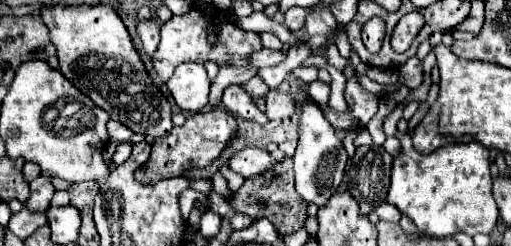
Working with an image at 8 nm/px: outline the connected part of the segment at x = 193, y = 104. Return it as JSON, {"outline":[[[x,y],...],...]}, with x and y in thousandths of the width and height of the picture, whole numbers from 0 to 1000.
{"outline":[[[366,252],[346,268],[327,358],[358,455],[389,455],[409,407],[409,309],[397,260]]]}

